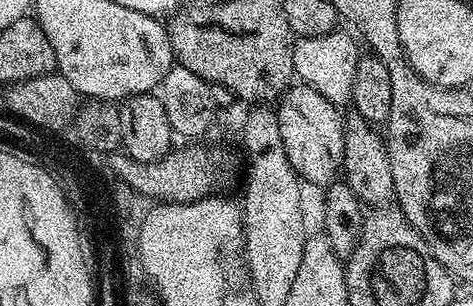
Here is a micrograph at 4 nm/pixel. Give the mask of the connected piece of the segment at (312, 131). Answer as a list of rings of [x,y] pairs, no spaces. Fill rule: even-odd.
[[[303,84],[289,85],[275,107],[290,164],[305,183],[313,182],[319,188],[327,187],[342,170],[345,119],[336,110],[337,103],[326,101],[316,87]]]

